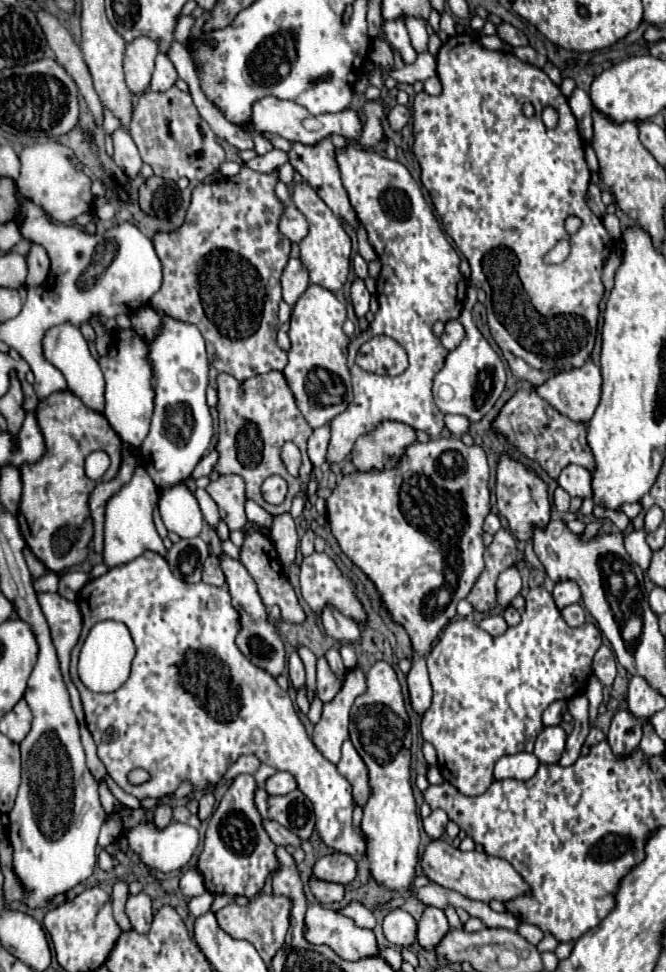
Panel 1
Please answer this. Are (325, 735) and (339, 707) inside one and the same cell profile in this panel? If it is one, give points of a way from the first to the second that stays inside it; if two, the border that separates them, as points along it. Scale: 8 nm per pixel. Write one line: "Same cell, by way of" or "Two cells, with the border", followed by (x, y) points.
Same cell, by way of (335, 721)

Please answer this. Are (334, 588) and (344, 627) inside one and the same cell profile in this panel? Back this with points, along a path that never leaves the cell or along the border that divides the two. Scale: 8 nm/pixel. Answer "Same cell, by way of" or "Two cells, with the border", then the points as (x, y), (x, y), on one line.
Two cells, with the border (320, 616), (321, 611), (326, 606), (333, 606), (341, 611), (343, 615), (361, 623)

